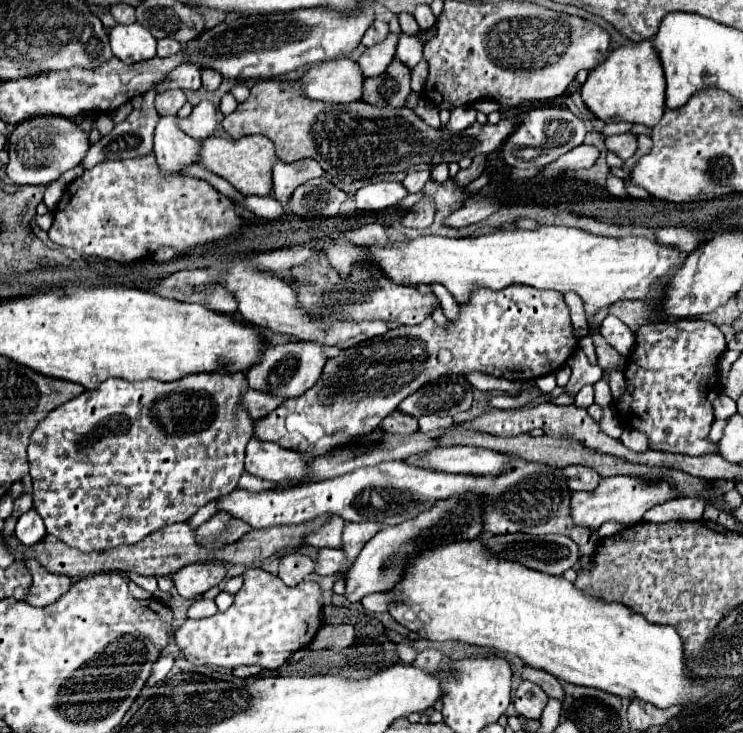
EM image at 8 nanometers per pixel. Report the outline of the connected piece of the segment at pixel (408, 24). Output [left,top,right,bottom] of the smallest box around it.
[398,12,420,36]

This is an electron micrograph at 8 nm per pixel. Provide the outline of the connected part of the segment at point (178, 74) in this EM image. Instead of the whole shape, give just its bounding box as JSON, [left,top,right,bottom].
[158,64,200,92]

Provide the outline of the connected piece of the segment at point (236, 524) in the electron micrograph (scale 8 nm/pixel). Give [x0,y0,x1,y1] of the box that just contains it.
[196,512,250,546]

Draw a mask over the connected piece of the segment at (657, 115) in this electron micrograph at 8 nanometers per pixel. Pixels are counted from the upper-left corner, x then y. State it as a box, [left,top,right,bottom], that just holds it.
[582,40,664,126]

